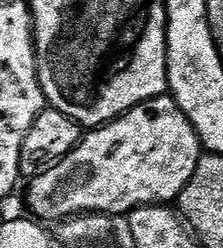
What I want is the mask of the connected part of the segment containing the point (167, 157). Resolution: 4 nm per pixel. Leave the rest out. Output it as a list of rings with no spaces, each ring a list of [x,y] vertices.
[[[170,95],[155,97],[141,105],[135,105],[123,117],[117,117],[106,125],[85,132],[74,151],[66,155],[50,171],[31,178],[28,185],[27,212],[41,222],[59,223],[69,217],[86,213],[105,215],[127,215],[143,205],[168,205],[179,198],[180,192],[190,183],[202,156],[200,137],[186,119],[178,103]]]

